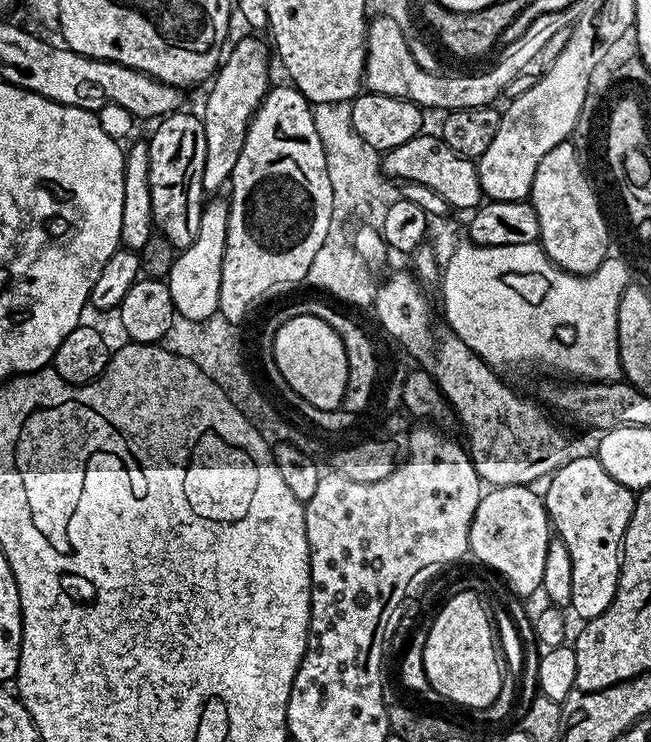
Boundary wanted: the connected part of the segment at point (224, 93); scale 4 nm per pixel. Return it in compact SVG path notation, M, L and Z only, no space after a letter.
M244 36L236 45L232 48L232 53L227 53L226 59L221 63L218 71L215 73L214 79L211 81L210 87L212 89L208 92L208 97L204 100L204 112L202 111L202 119L204 122L204 129L206 130L206 166L202 170L202 186L204 187L205 193L216 194L220 187L227 185L232 178L232 171L234 166L238 166L238 154L242 154L242 146L246 142L246 134L248 133L248 127L252 121L252 115L260 108L261 102L264 101L264 96L267 94L270 87L270 81L268 81L268 52L270 56L270 48L267 43L263 44L260 40L255 40L252 36Z

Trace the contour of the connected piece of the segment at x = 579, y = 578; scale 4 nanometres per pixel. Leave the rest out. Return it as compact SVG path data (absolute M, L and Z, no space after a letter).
M592 454L565 459L547 484L548 489L542 492L544 509L548 511L555 535L566 542L566 550L570 550L570 562L574 562L571 611L587 622L606 611L616 596L624 531L632 517L634 492L614 482Z

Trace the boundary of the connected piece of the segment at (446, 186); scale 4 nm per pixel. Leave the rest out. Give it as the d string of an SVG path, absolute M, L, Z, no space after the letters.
M421 134L410 138L410 142L402 142L402 146L394 146L382 156L385 176L396 182L416 182L434 190L434 194L442 194L452 210L475 210L485 199L476 165L477 161L467 160L462 154L450 150L450 146L446 146L446 142L436 134Z

